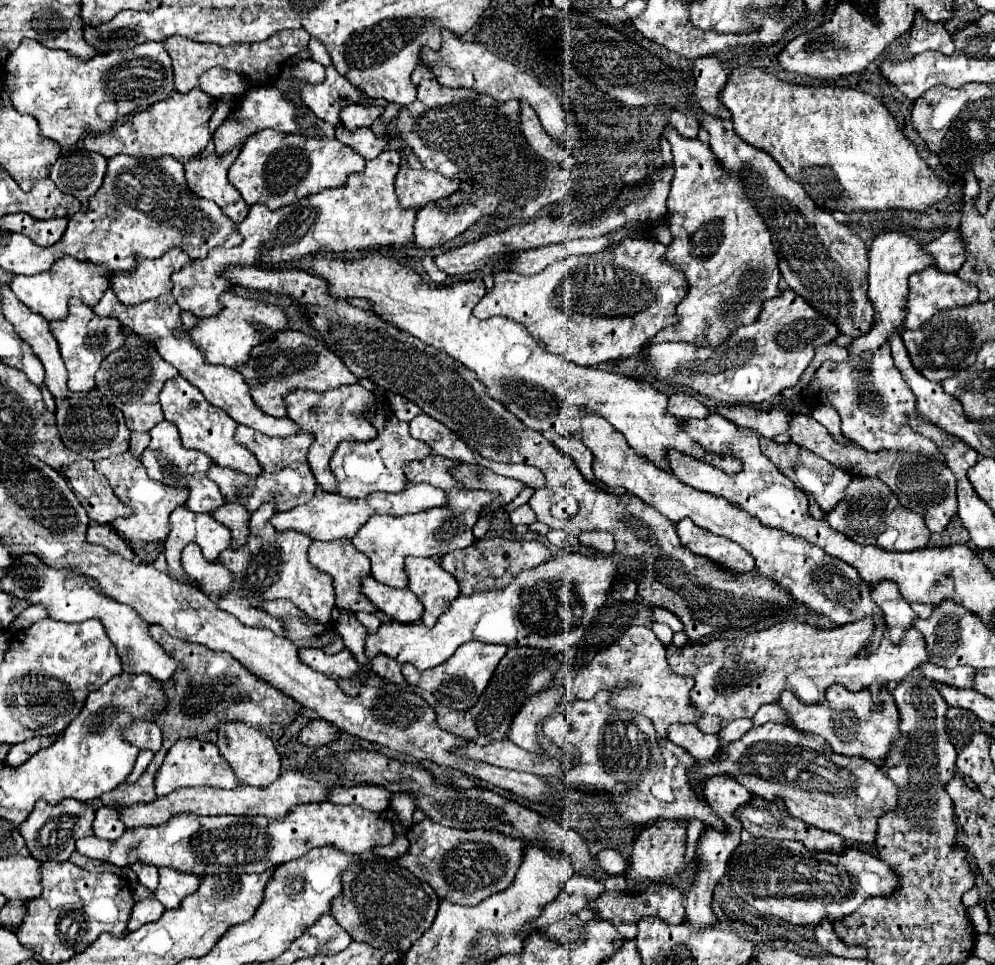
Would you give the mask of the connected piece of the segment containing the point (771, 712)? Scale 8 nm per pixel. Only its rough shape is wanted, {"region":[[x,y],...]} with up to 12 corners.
{"region":[[778,704],[762,706],[752,718],[754,726],[766,722],[790,724]]}

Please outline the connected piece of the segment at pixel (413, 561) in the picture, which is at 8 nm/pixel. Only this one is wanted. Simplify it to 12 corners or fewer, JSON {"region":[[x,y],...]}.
{"region":[[408,558],[408,590],[432,628],[458,598],[454,576],[434,558]]}

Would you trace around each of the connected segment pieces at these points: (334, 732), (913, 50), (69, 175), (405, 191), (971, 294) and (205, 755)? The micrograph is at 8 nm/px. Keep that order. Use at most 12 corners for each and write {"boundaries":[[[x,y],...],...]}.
{"boundaries":[[[310,720],[298,740],[312,748],[328,746],[340,730],[324,720]],[[916,18],[906,46],[908,56],[926,50],[954,54],[944,24]],[[82,140],[62,148],[50,180],[82,204],[96,194],[106,160]],[[400,168],[396,196],[422,208],[460,188],[440,172]],[[928,266],[908,280],[904,328],[972,304],[978,288]],[[178,740],[156,772],[154,792],[236,788],[216,744]]]}

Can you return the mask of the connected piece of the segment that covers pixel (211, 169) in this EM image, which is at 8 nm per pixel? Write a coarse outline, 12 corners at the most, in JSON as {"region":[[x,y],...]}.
{"region":[[242,146],[184,162],[186,182],[240,224],[248,204],[228,182]]}

